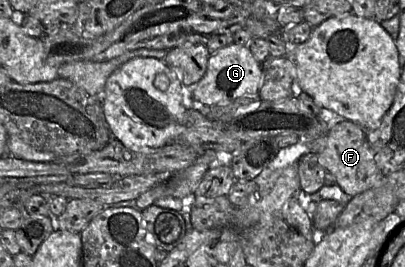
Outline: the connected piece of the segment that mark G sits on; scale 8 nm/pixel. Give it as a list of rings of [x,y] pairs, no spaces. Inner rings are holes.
[[[232,43],[210,55],[203,77],[192,91],[195,104],[202,107],[225,107],[243,97],[259,96],[262,80],[262,64],[256,60],[249,47]]]

